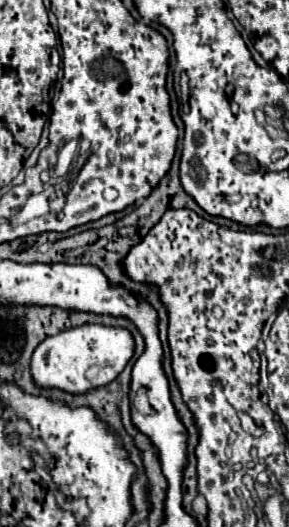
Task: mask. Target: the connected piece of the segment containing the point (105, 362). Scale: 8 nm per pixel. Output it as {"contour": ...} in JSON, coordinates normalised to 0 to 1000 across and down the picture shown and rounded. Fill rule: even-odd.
{"contour":[[[294,613],[204,636],[163,639],[114,670],[107,712],[142,734],[204,734],[232,746],[301,746],[384,727],[467,670],[467,643],[426,620]]]}

